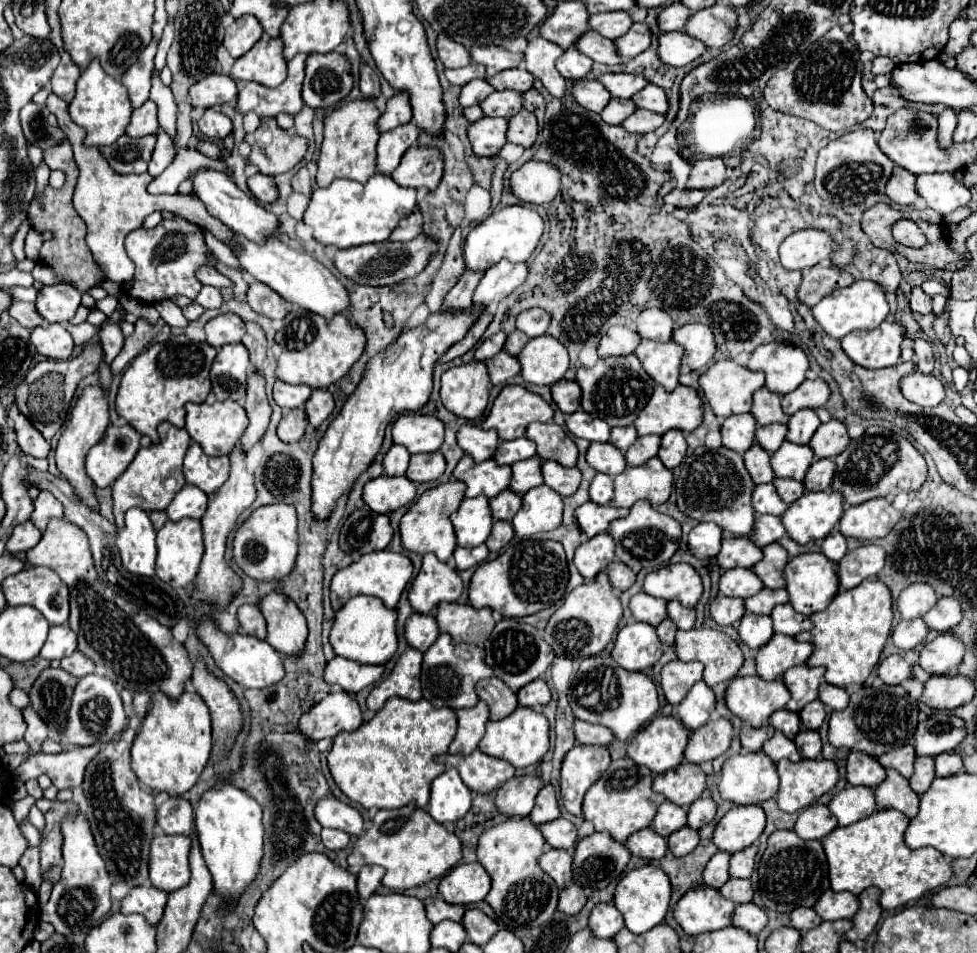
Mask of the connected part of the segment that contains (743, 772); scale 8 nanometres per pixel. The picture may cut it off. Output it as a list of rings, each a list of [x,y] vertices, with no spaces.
[[[762,751],[734,755],[722,765],[718,791],[734,805],[760,805],[778,791],[776,765]]]

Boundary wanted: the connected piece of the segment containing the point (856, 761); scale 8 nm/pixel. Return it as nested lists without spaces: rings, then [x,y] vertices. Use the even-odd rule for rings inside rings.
[[[852,751],[846,763],[846,779],[850,785],[866,785],[878,787],[886,775],[886,769],[878,765],[878,761],[862,751]]]

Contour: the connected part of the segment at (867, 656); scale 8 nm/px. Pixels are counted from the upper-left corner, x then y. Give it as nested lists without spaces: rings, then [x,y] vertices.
[[[868,579],[862,585],[838,593],[832,603],[820,611],[810,615],[814,623],[810,631],[810,643],[814,651],[806,665],[810,667],[826,667],[826,683],[836,687],[846,687],[852,683],[862,685],[872,669],[878,665],[880,651],[890,635],[892,625],[892,597],[890,589],[878,579]]]

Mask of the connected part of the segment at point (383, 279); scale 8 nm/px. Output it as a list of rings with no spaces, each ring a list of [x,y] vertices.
[[[418,235],[412,241],[406,243],[392,243],[392,241],[382,241],[382,243],[372,243],[372,245],[362,245],[362,247],[350,247],[350,249],[340,249],[334,257],[336,269],[348,277],[350,281],[358,285],[392,285],[398,283],[406,277],[416,277],[430,261],[430,253],[436,249],[436,243],[428,239],[426,235]]]

